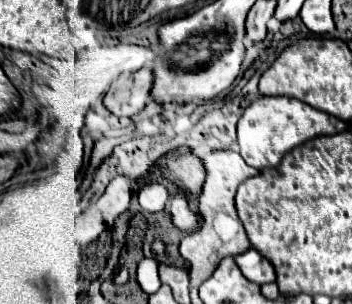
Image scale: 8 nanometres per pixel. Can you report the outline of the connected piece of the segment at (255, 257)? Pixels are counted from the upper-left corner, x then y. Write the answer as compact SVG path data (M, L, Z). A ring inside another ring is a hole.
M248 248L246 252L236 256L236 264L240 266L242 274L256 282L256 284L266 284L266 282L274 282L276 280L276 272L274 266L254 248Z

